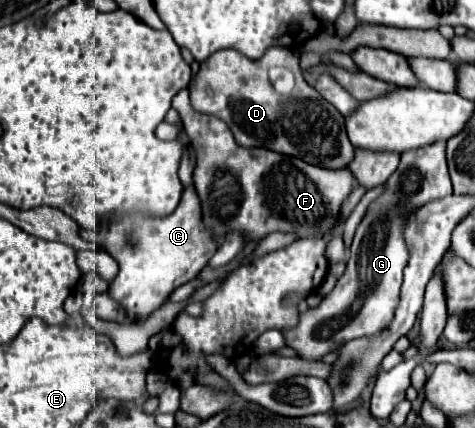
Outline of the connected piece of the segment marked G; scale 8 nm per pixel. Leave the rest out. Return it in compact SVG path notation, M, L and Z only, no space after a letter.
M440 141L402 153L398 169L384 183L382 195L370 203L356 229L344 275L318 307L300 313L296 329L284 331L288 347L294 347L302 359L320 359L322 355L338 349L344 341L384 329L394 317L402 271L410 259L404 239L408 217L418 211L420 205L448 195L452 195L452 183L446 167L446 143Z

